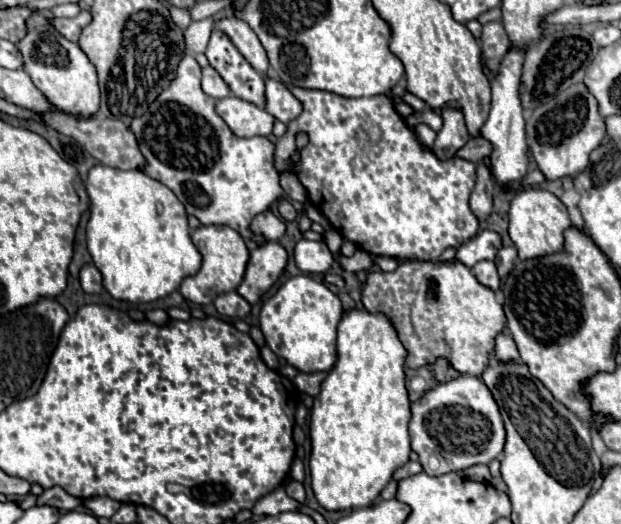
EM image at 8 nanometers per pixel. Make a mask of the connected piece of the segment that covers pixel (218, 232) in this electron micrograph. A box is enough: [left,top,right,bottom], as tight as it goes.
[180,226,250,304]

